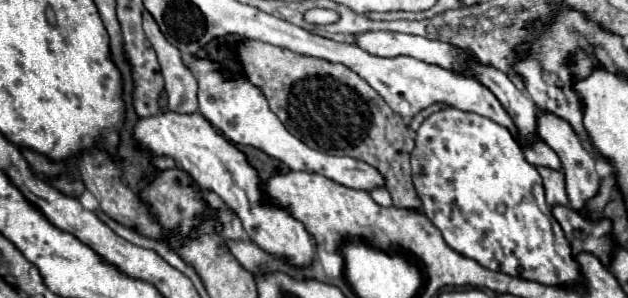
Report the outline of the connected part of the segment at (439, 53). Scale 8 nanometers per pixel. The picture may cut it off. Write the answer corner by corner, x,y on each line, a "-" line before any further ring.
359,32
353,34
353,44
359,44
365,52
373,56
411,56
427,64
435,64
441,68
461,68
465,54
445,42
429,40
413,34
399,32

